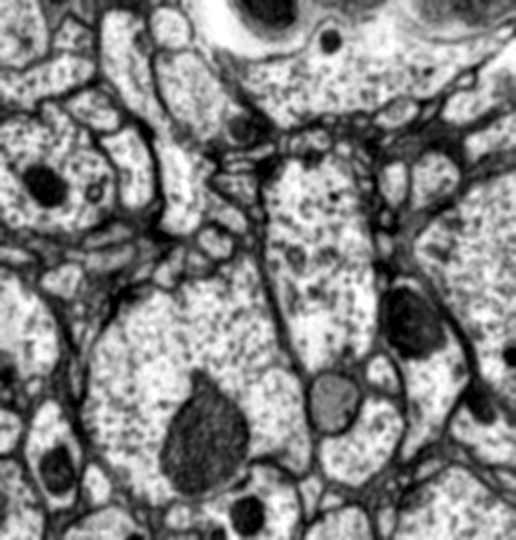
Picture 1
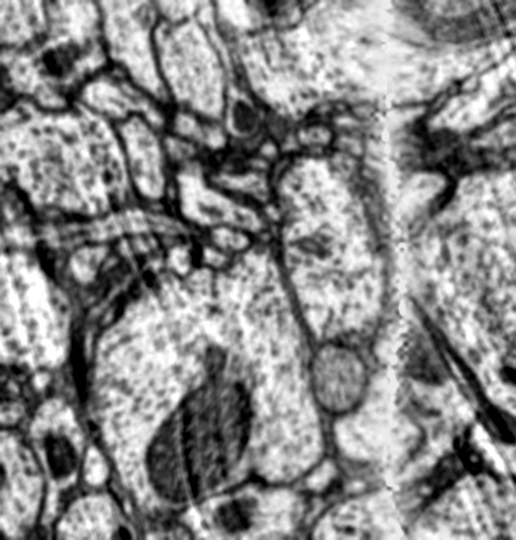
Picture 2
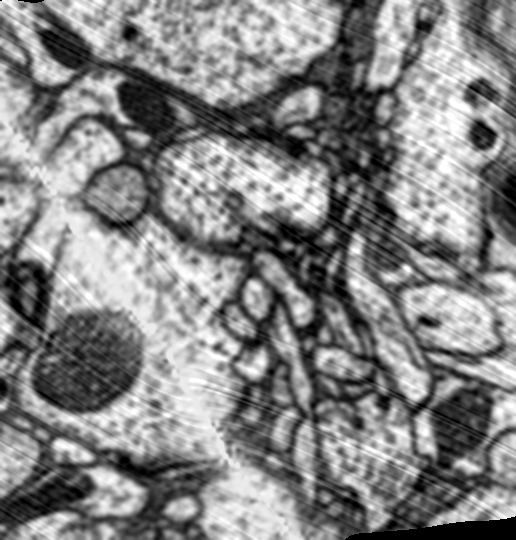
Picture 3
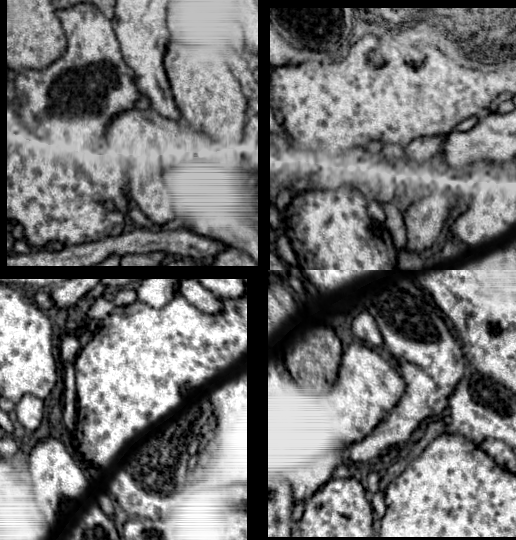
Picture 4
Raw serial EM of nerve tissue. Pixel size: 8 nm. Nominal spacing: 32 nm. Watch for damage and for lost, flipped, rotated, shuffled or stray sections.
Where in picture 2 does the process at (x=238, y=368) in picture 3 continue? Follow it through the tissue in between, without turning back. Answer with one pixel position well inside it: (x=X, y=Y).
(x=179, y=258)

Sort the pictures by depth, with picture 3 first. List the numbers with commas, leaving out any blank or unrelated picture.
3, 4, 2, 1

